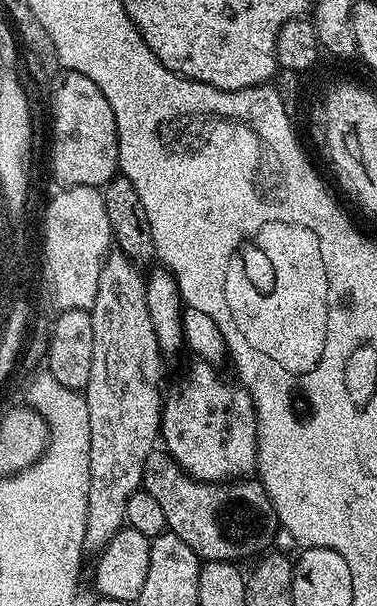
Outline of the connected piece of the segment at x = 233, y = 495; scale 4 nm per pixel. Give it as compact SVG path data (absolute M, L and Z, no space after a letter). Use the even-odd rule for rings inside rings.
M156 451L145 459L141 488L149 491L157 503L161 503L168 530L189 543L191 550L203 561L239 563L242 557L254 558L268 548L266 545L270 543L275 529L277 533L273 503L262 484L255 479L236 479L227 484L198 481L166 451Z

